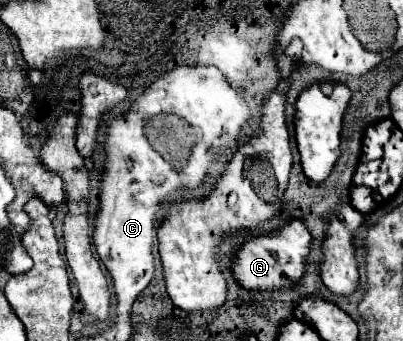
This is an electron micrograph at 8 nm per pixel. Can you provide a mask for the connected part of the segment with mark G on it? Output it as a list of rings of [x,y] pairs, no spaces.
[[[291,219],[279,229],[273,229],[265,235],[255,235],[241,243],[239,251],[233,255],[231,273],[237,283],[241,283],[245,289],[255,291],[269,291],[269,289],[283,289],[291,287],[293,283],[299,283],[303,275],[303,261],[309,253],[311,245],[311,233],[299,219]]]

